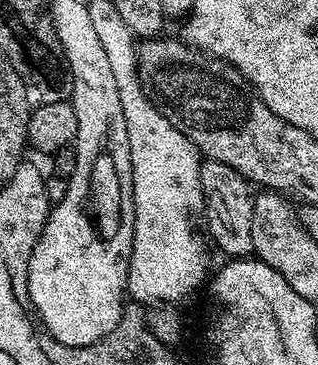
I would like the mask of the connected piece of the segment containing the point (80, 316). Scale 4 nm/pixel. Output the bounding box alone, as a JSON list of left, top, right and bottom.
[25,21,135,347]

